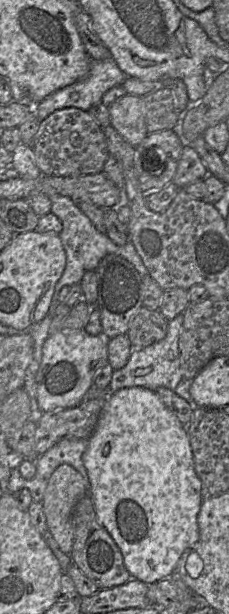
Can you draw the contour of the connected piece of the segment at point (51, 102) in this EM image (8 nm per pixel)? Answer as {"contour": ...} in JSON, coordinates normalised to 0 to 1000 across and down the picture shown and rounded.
{"contour":[[[493,94],[441,99],[397,96],[389,117],[362,129],[231,150],[148,171],[153,189],[179,199],[271,176],[332,174],[384,181],[445,164],[467,148],[533,138],[555,127]]]}

